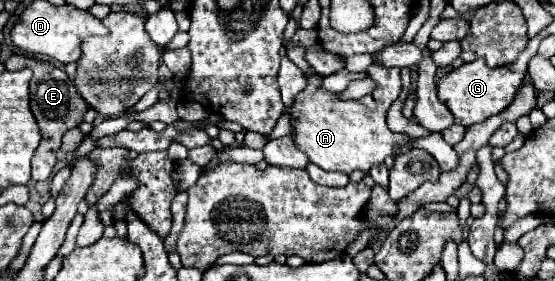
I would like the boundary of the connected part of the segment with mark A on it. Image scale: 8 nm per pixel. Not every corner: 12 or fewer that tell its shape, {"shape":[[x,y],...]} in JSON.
{"shape":[[370,65],[362,99],[310,69],[288,107],[296,147],[324,171],[370,171],[408,135],[386,113],[400,69]]}

